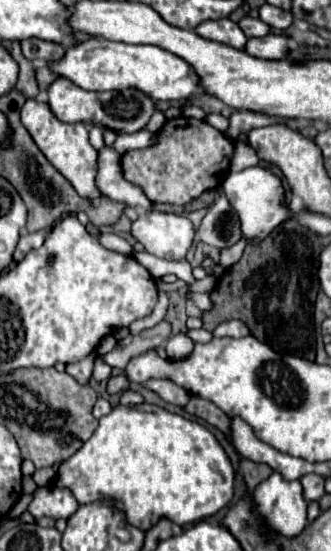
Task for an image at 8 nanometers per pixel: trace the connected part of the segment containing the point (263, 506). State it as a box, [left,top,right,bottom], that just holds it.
[254,473,308,535]

